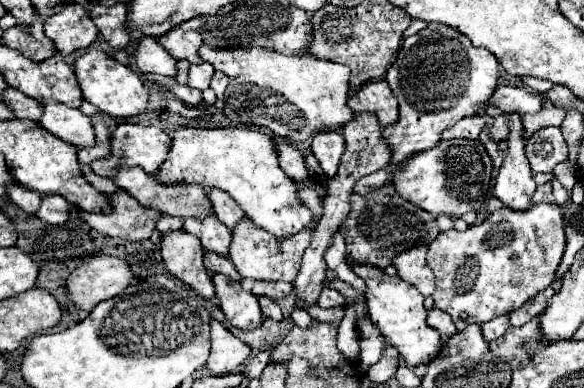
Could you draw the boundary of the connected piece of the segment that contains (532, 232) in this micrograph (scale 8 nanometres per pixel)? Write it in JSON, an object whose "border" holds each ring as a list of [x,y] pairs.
{"border":[[[533,204],[529,210],[501,208],[493,212],[483,224],[475,224],[465,232],[441,232],[439,238],[429,244],[427,252],[427,264],[433,270],[437,282],[437,290],[433,294],[435,308],[447,312],[453,318],[457,330],[465,330],[469,324],[483,324],[495,316],[503,316],[509,310],[523,306],[529,298],[553,282],[563,252],[565,222],[561,208],[555,204]]]}

